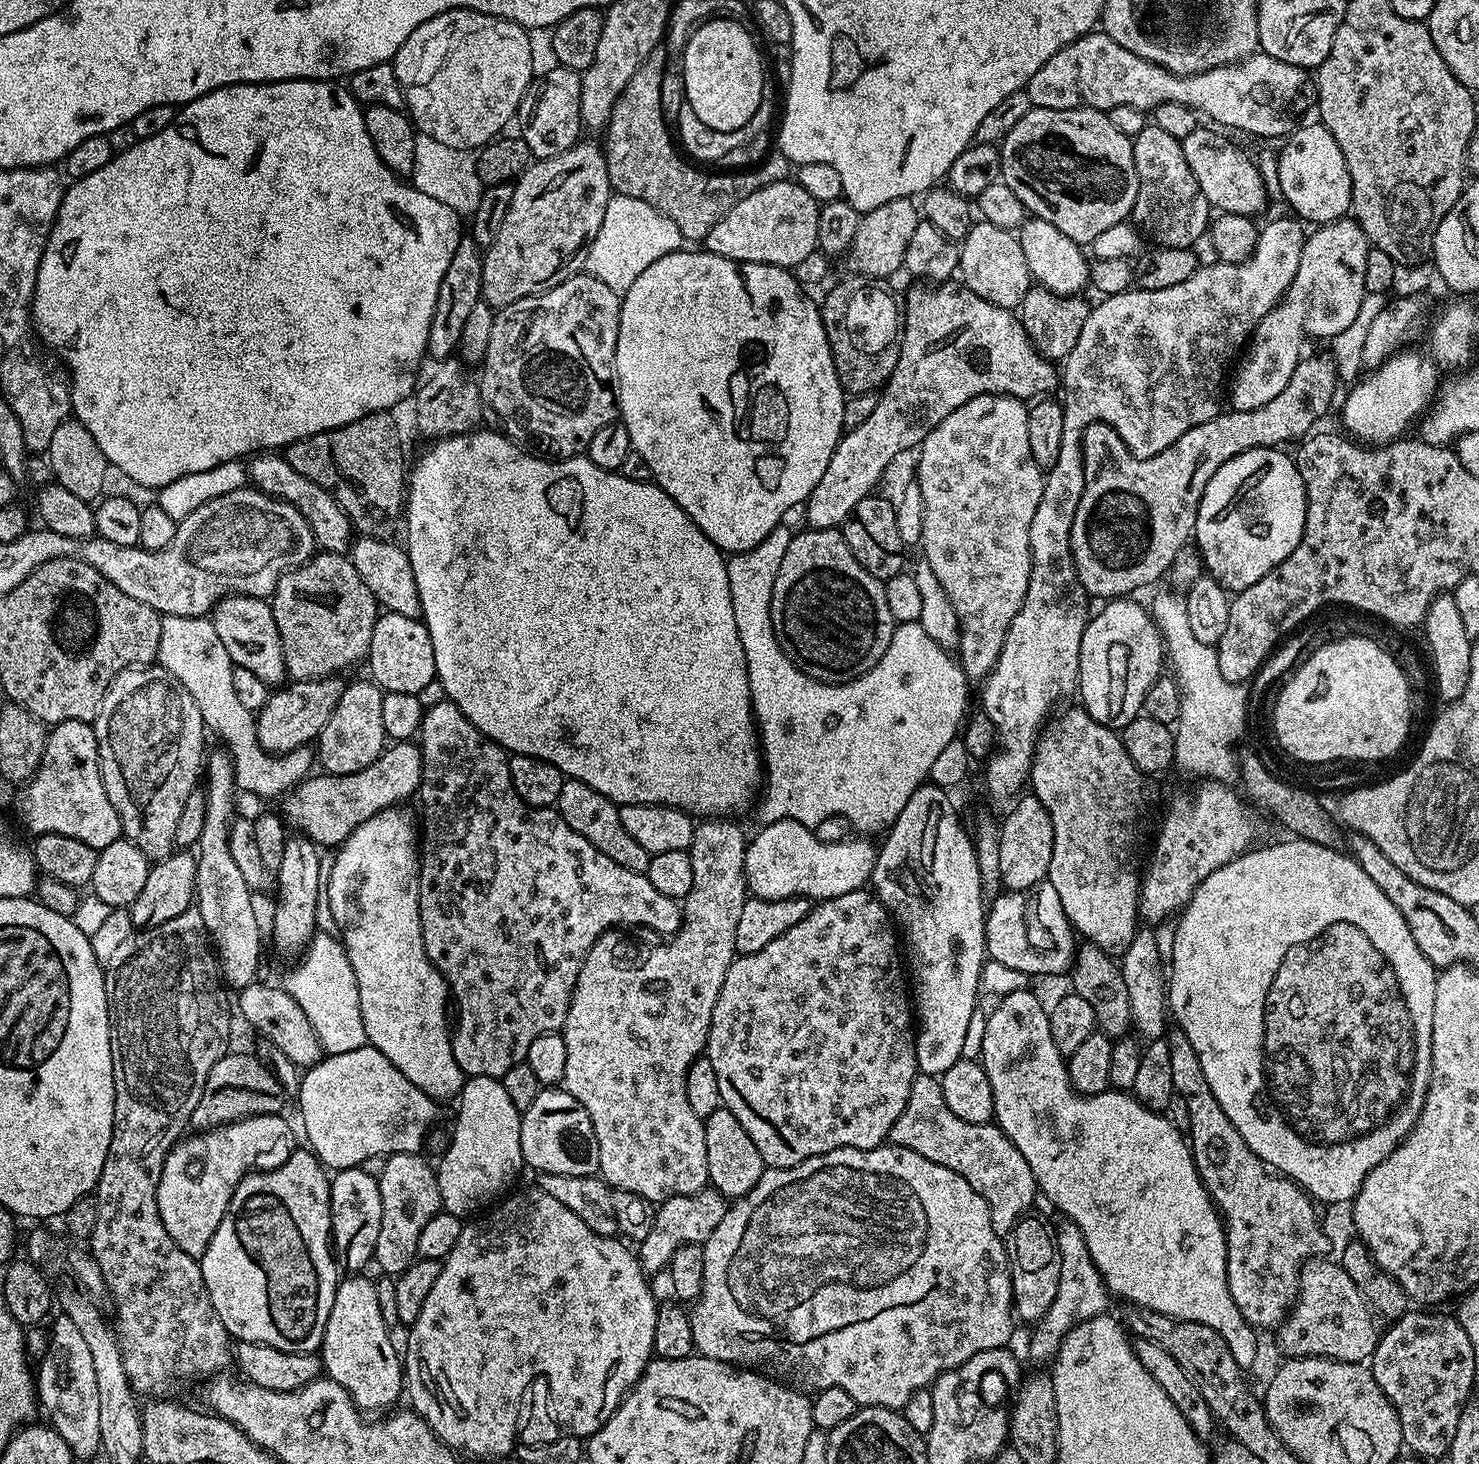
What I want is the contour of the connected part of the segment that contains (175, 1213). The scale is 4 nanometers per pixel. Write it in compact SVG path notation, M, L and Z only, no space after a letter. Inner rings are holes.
M280 1114L247 1116L244 1120L235 1120L233 1124L200 1130L192 1134L196 1136L188 1134L176 1141L176 1145L168 1151L162 1166L162 1178L158 1182L158 1214L162 1218L162 1226L166 1226L166 1234L178 1242L178 1250L186 1250L186 1254L197 1258L204 1256L210 1246L210 1238L214 1238L234 1198L238 1182L242 1182L242 1178L253 1170L269 1172L272 1168L282 1166L282 1162L286 1162L286 1158L297 1151L296 1136L284 1118Z

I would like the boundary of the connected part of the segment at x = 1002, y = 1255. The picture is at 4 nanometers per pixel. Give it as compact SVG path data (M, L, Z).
M889 1143L887 1146L871 1148L870 1150L858 1150L857 1148L839 1148L830 1150L826 1154L818 1154L809 1160L803 1160L793 1168L770 1168L765 1167L764 1173L746 1195L740 1197L729 1207L726 1218L718 1222L714 1234L704 1243L705 1269L702 1273L702 1288L700 1296L694 1301L690 1308L692 1318L692 1333L696 1343L696 1352L706 1358L721 1360L727 1364L743 1366L749 1370L755 1370L771 1379L781 1381L797 1390L803 1390L808 1394L815 1394L827 1388L841 1388L854 1398L857 1405L869 1408L891 1408L893 1410L903 1409L904 1404L918 1390L928 1388L934 1383L943 1372L954 1370L962 1366L974 1354L982 1350L994 1350L1011 1345L1012 1320L1014 1321L1014 1305L1012 1303L1012 1264L1010 1263L1010 1252L1002 1241L1001 1233L994 1230L994 1222L990 1222L990 1206L962 1174L954 1170L946 1170L946 1166L938 1166L938 1162L930 1162L930 1158L922 1158L922 1154L914 1154L909 1148L899 1148L897 1144Z

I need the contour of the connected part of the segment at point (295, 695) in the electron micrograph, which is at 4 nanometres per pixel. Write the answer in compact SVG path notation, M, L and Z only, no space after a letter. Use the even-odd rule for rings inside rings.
M339 675L324 676L320 680L297 680L277 687L256 716L258 742L265 752L279 754L311 745L319 737L322 726L330 722L338 698L342 698L345 681L340 679Z

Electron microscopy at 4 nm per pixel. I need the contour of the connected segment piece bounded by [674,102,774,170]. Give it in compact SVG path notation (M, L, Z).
M768 102L760 104L754 114L754 118L750 118L750 122L746 122L746 126L742 126L733 132L715 132L710 130L710 126L706 126L706 122L702 122L702 118L698 118L698 114L694 114L691 110L686 110L682 114L678 114L678 118L674 122L675 131L678 133L679 147L693 161L699 162L704 166L717 164L720 167L717 169L720 170L744 170L749 166L755 166L765 159L770 152L770 147L768 148L768 131L771 128L773 131L774 128L774 116L772 120L770 104Z

